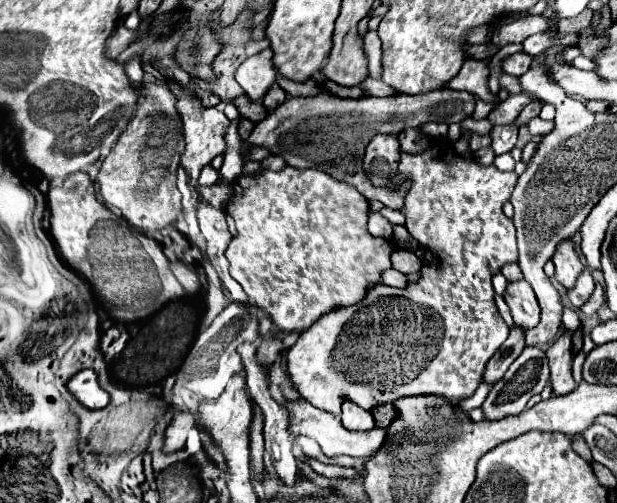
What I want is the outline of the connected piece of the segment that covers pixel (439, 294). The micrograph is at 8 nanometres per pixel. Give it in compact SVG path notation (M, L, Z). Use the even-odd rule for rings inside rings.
M434 140L422 154L400 152L400 168L388 188L398 190L402 184L410 184L404 206L400 208L406 216L404 226L422 248L436 256L436 264L434 258L424 262L420 280L408 282L404 288L376 284L358 304L334 308L302 332L300 340L286 356L290 382L302 398L316 408L340 414L344 398L364 410L372 410L378 404L394 402L402 396L438 394L452 400L464 400L476 392L486 362L508 336L508 326L494 304L492 276L500 272L504 264L518 260L516 230L512 220L502 212L502 204L510 198L516 178L514 172L500 172L494 164L482 166L474 158L456 154L446 140Z

